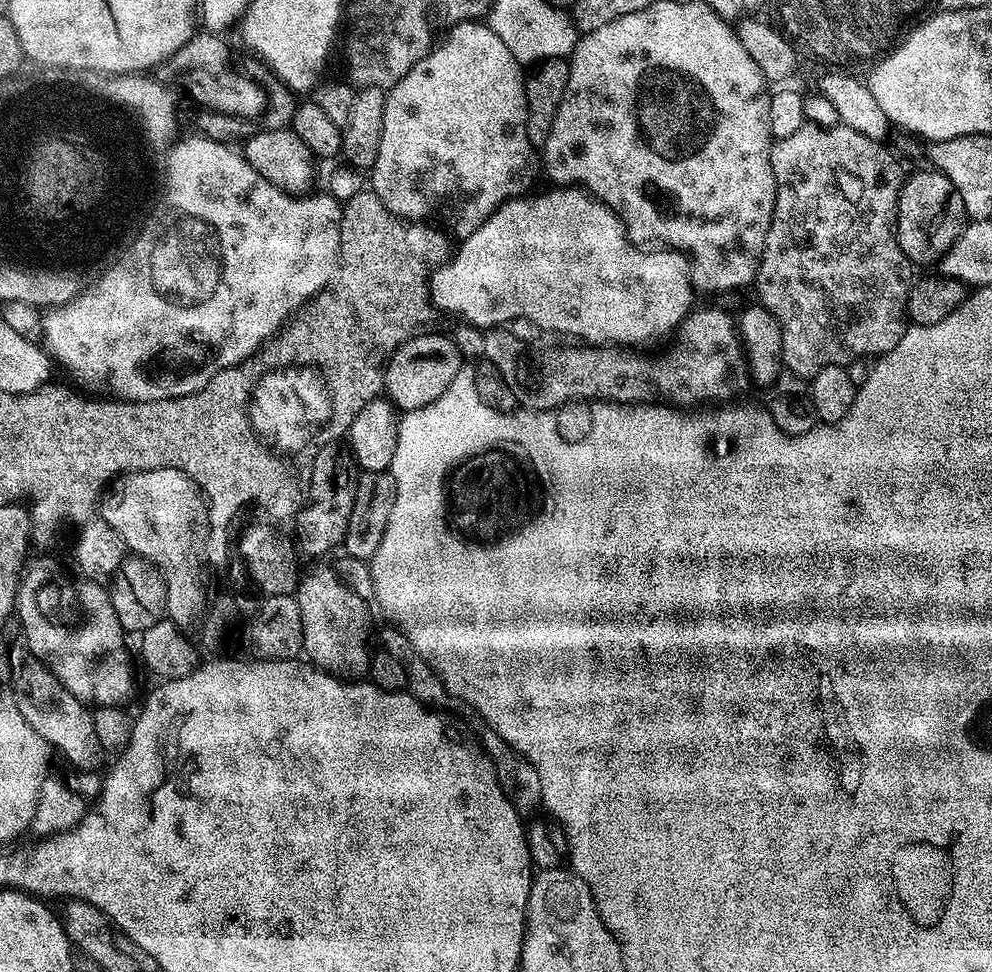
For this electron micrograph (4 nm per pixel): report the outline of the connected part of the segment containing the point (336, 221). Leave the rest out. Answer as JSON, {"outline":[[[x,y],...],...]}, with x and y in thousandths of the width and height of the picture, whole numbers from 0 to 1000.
{"outline":[[[196,138],[196,140],[190,140],[186,144],[181,144],[173,153],[169,156],[169,181],[167,177],[167,188],[163,193],[163,205],[160,210],[153,216],[153,221],[150,222],[149,227],[145,229],[145,236],[139,241],[139,245],[129,258],[121,264],[117,271],[112,272],[109,278],[102,282],[93,295],[87,297],[85,300],[77,305],[76,308],[70,313],[64,313],[59,317],[55,317],[49,320],[44,325],[44,349],[43,353],[46,355],[47,361],[51,363],[53,367],[65,379],[70,379],[75,386],[81,391],[90,391],[93,395],[110,395],[117,401],[121,407],[120,410],[125,414],[140,414],[143,412],[166,412],[167,409],[179,409],[180,407],[186,407],[193,403],[198,403],[204,397],[208,397],[208,393],[212,393],[212,389],[216,389],[216,385],[220,385],[224,381],[233,379],[236,374],[243,374],[246,370],[251,370],[254,366],[258,365],[271,350],[275,349],[281,343],[282,338],[315,308],[316,305],[325,299],[325,297],[331,295],[335,291],[335,287],[339,284],[339,275],[343,272],[343,220],[345,217],[345,210],[339,206],[338,203],[332,200],[326,200],[326,202],[315,202],[316,200],[295,200],[292,198],[285,198],[280,191],[276,191],[272,187],[268,187],[268,183],[264,183],[264,179],[260,179],[260,175],[256,175],[256,171],[252,171],[246,166],[245,159],[241,155],[238,156],[237,151],[229,148],[222,148],[219,145],[214,145],[212,141],[205,140],[203,138]]]}

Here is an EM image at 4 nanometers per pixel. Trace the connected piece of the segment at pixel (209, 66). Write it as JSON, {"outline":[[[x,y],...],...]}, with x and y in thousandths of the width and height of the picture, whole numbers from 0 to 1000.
{"outline":[[[199,32],[175,56],[156,71],[156,81],[174,92],[182,91],[191,95],[200,106],[206,107],[207,112],[238,119],[251,126],[257,124],[268,111],[268,95],[261,91],[250,78],[241,78],[234,71],[234,66],[226,62],[230,58],[230,49],[225,45],[223,38],[217,33]]]}

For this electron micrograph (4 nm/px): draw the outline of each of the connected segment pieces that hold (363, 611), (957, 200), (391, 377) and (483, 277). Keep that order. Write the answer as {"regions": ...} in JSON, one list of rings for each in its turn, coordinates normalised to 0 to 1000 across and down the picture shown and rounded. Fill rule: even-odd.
{"regions":[[[[327,578],[305,590],[298,604],[300,628],[304,628],[305,674],[326,691],[342,700],[362,701],[371,695],[371,628],[372,622],[357,609],[335,582]]],[[[934,176],[923,177],[920,181],[918,178],[912,184],[903,213],[903,248],[909,261],[920,273],[943,273],[958,257],[958,253],[962,253],[974,229],[970,200],[962,195],[962,187],[949,177]]],[[[417,344],[391,371],[387,381],[387,403],[404,425],[421,423],[438,414],[464,384],[464,362],[448,346]]],[[[556,191],[553,198],[544,198],[541,202],[529,200],[518,206],[511,206],[504,211],[496,223],[478,241],[467,244],[463,248],[464,256],[457,258],[453,266],[449,267],[433,285],[433,313],[436,318],[445,317],[448,321],[453,321],[456,325],[461,325],[464,329],[469,329],[472,333],[477,333],[483,340],[500,340],[511,329],[520,329],[525,325],[528,329],[533,329],[536,333],[541,333],[548,342],[561,342],[565,346],[578,346],[578,351],[588,352],[593,356],[633,356],[629,354],[657,354],[660,350],[665,350],[668,346],[676,347],[682,341],[694,322],[699,320],[698,305],[700,297],[698,294],[698,277],[696,267],[691,260],[684,257],[665,257],[669,259],[653,259],[652,254],[642,253],[633,244],[633,236],[617,215],[601,205],[600,202],[589,197],[584,191]]]]}

